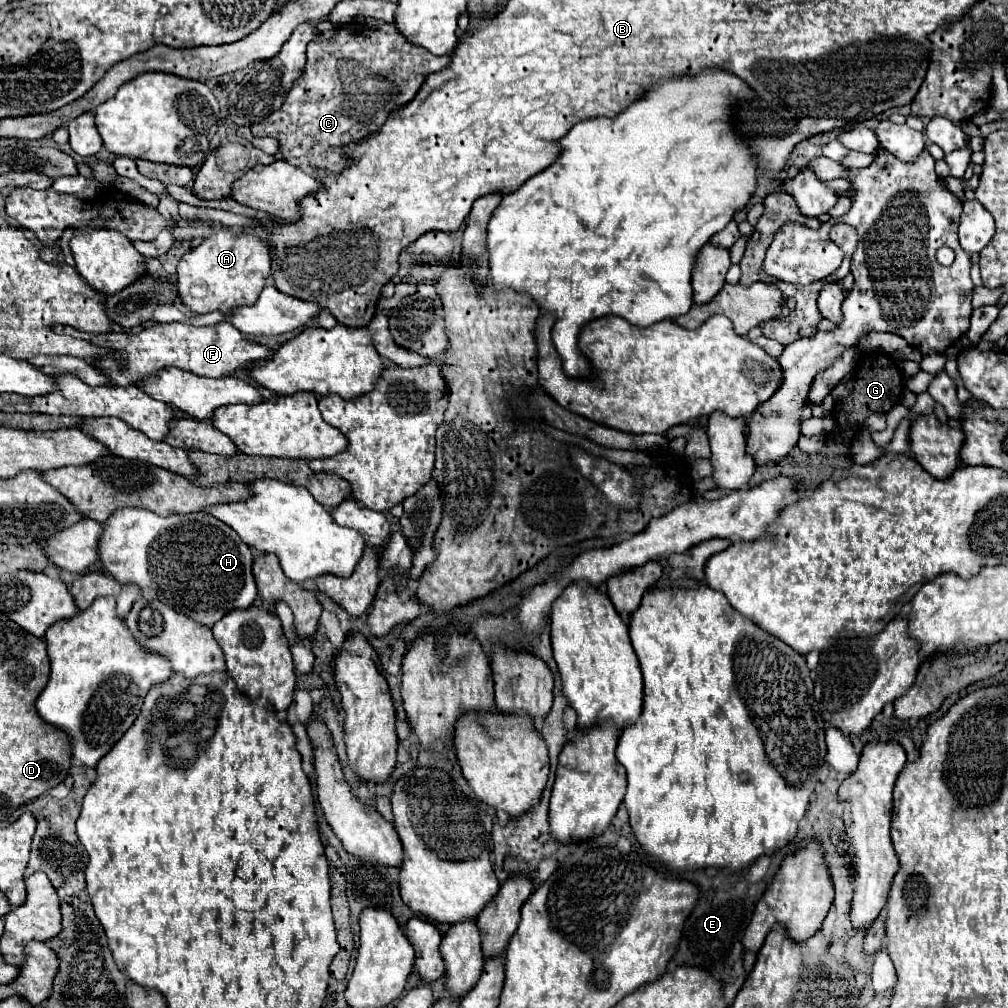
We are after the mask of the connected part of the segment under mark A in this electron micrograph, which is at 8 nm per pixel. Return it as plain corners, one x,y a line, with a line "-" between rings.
229,227
205,237
197,247
189,249
177,265
177,289
181,301
191,313
223,311
229,313
235,307
251,305
259,297
271,273
269,245
247,233
235,233

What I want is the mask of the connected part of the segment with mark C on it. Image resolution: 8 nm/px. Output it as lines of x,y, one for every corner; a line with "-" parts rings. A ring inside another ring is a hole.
387,23
381,27
361,27
361,25
335,27
331,31
319,33
307,45
305,71
295,81
293,89
287,93
283,107
271,113
261,123
255,123
251,131
255,137
269,135
279,139
279,147
281,147
281,153
285,155
285,161
305,171
307,175
315,177
321,169
323,171
327,169
327,173
339,175
347,167
347,163
351,163
351,159
343,155
343,147
349,143
357,143
365,139
367,135
379,131
385,119
397,107
403,107
411,99
415,99
427,75
441,71
445,67
449,67
449,55
437,57
433,53
427,53
423,47
405,41
405,37

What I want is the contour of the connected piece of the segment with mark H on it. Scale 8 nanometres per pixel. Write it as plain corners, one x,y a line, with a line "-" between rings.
119,509
107,521
101,535
101,563
105,569
125,585
137,585
147,601
161,601
167,607
191,617
193,621
211,627
223,615
235,609
247,609
257,597
257,587
253,581
251,549
239,539
239,535
227,527
223,521
211,517
205,511
189,515
159,517
143,509

